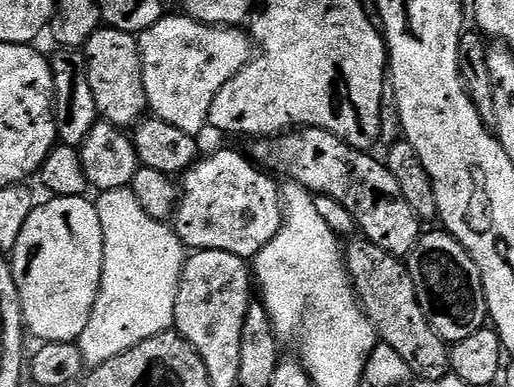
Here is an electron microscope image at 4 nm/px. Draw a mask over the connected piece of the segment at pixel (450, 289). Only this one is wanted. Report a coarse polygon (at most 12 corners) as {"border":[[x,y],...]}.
{"border":[[445,230],[404,263],[420,310],[453,345],[487,327],[476,262]]}

